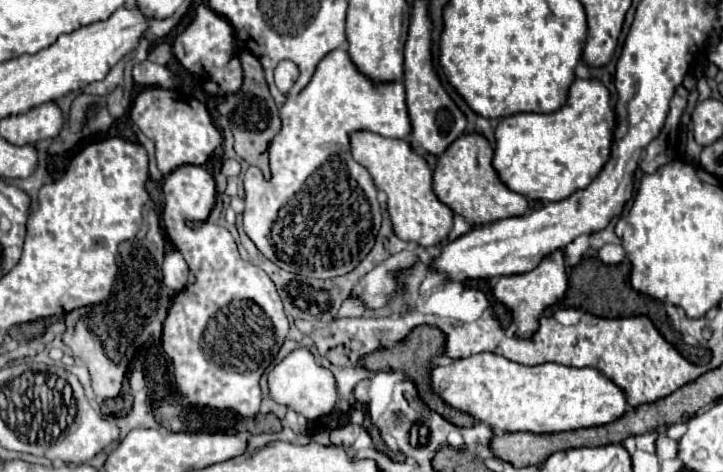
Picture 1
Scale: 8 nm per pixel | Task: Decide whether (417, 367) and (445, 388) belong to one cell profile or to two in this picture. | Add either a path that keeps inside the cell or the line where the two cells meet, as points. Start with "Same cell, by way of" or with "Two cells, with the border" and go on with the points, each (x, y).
Two cells, with the border (431, 368), (430, 382), (433, 393), (443, 399), (447, 405), (467, 415), (472, 415), (477, 421)

